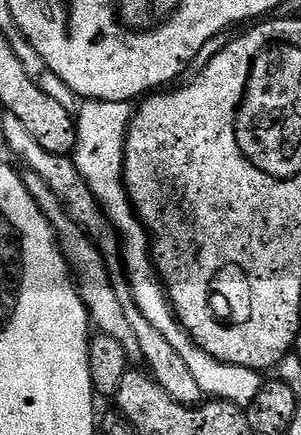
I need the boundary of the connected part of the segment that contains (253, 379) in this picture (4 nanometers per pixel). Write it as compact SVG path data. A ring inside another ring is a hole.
M86 99L80 103L81 108L75 112L76 148L71 157L80 176L91 188L92 194L100 202L109 223L117 230L121 247L123 273L129 280L131 296L135 296L135 305L148 323L152 325L175 348L177 355L187 364L191 377L199 383L202 395L213 400L230 402L242 408L249 407L259 396L263 385L263 374L260 370L248 370L232 366L226 362L215 360L194 344L189 333L181 327L173 305L169 303L169 295L157 274L157 263L153 260L149 231L138 218L129 192L125 187L125 138L132 118L132 105L121 101L95 101Z

